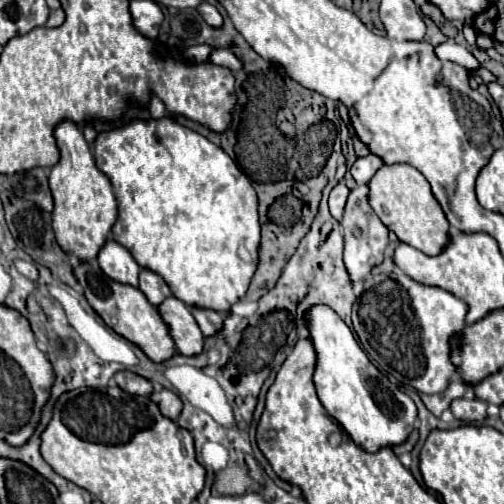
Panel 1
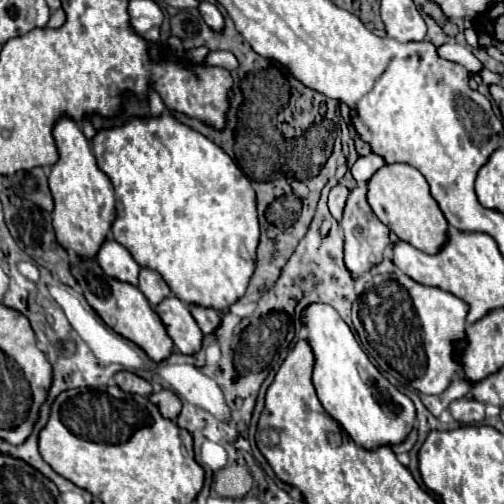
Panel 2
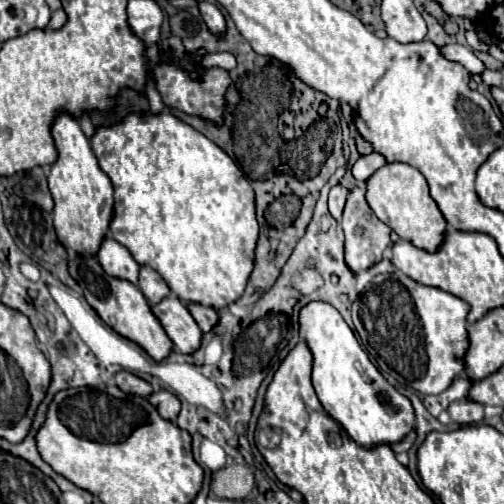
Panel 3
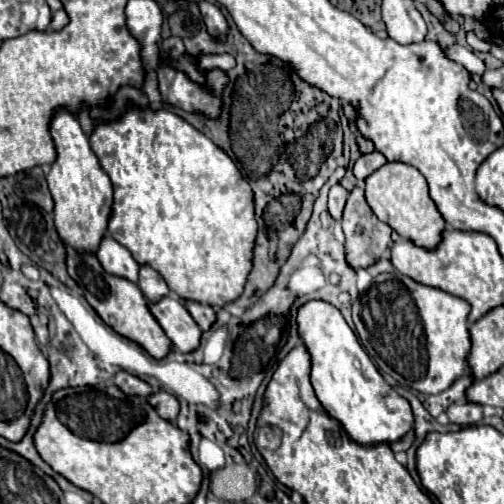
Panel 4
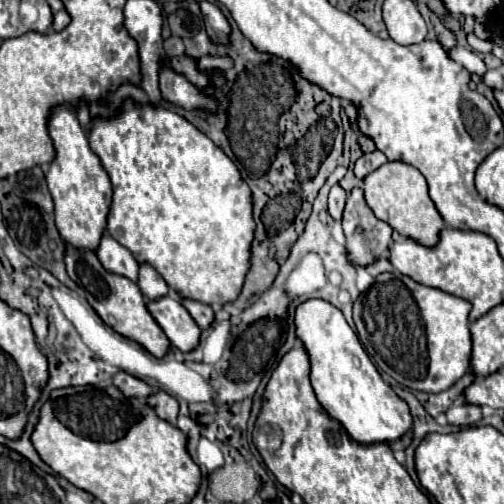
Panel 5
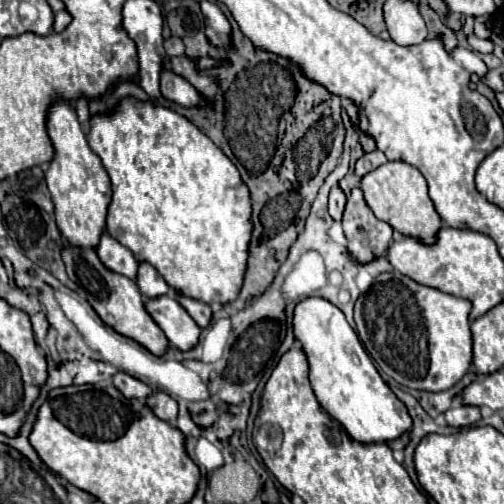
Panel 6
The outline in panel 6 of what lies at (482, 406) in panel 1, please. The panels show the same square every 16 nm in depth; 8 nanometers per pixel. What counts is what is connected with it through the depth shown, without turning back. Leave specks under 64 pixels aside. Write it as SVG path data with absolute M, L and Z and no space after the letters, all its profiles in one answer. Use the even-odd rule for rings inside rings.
M454 404L452 408L446 410L446 420L450 426L466 428L476 422L480 422L480 408L478 406L464 406L464 404Z

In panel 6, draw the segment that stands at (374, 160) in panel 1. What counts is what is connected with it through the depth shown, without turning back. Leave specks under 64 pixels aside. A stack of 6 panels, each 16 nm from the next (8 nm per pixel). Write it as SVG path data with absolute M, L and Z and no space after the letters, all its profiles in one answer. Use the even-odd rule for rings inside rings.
M374 150L374 152L370 152L370 154L364 154L364 156L356 162L354 172L356 172L358 178L362 178L362 176L366 176L368 172L376 170L378 166L382 166L382 164L386 164L386 162L388 162L388 158L386 158L380 150Z

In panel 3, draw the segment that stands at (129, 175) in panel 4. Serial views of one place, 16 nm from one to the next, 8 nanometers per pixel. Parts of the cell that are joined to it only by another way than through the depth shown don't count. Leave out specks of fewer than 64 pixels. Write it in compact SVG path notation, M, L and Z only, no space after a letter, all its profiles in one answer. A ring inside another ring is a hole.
M168 110L156 116L130 114L122 124L98 128L90 144L98 158L98 166L114 184L116 206L110 224L112 238L128 248L140 266L156 270L182 302L196 302L216 310L236 302L244 294L248 276L254 268L258 224L256 196L234 160Z

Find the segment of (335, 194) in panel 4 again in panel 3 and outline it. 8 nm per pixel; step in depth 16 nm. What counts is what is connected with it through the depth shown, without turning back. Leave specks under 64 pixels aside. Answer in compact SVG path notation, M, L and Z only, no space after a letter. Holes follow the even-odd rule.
M336 184L336 186L330 190L328 208L330 208L330 214L332 214L336 220L342 218L342 210L344 210L344 204L346 204L346 196L348 196L348 190L346 190L342 184Z

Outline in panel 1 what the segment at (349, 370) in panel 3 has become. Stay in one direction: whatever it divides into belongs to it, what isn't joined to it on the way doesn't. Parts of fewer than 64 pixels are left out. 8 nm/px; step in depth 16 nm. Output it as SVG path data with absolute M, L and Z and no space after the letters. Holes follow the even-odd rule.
M324 304L310 308L308 322L310 322L308 332L310 332L310 338L312 338L316 354L318 354L314 384L318 390L318 398L322 402L322 406L328 410L328 414L332 418L336 418L342 424L342 428L352 436L352 440L366 452L378 452L380 448L392 448L392 446L404 444L406 438L410 436L410 432L414 430L414 422L416 422L414 400L408 394L404 394L396 384L392 384L386 376L382 376L378 368L374 368L374 364L364 354L364 350L358 346L350 328L344 324L344 320L332 308L328 308Z

